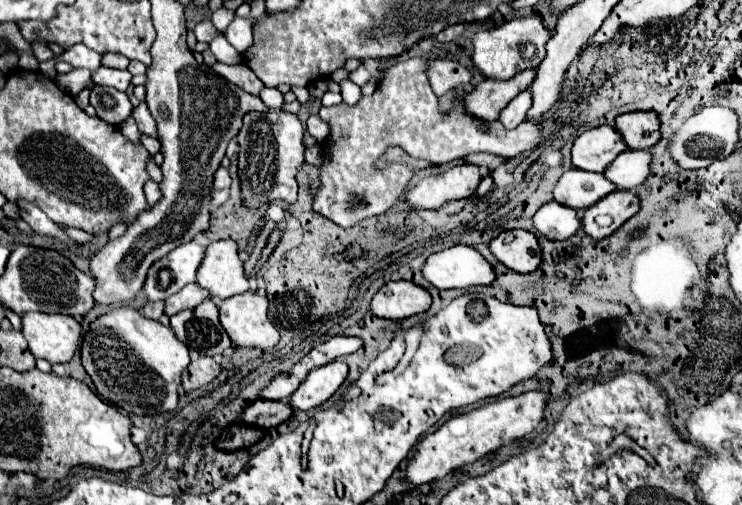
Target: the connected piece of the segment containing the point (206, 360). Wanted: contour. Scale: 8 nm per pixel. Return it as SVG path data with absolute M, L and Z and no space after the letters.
M199 356L195 358L189 368L183 372L183 388L185 392L191 392L195 388L201 388L209 384L213 378L217 378L221 372L221 366L211 356Z

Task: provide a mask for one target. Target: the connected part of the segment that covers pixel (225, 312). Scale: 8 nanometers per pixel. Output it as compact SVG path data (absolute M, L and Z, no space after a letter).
M249 290L221 302L221 324L235 346L267 350L279 342L279 332L267 318L267 306L269 302L263 290Z

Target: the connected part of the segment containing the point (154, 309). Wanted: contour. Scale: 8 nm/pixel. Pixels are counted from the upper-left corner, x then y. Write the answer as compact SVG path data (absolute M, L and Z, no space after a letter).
M159 300L159 302L147 302L145 308L143 308L143 314L145 314L147 318L159 320L159 316L163 314L163 308L165 308L165 304L163 304L161 300Z

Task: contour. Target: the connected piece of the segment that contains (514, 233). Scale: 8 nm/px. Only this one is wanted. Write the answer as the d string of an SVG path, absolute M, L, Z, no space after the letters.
M505 230L489 242L493 256L513 272L533 272L541 262L541 248L535 234L527 230Z

